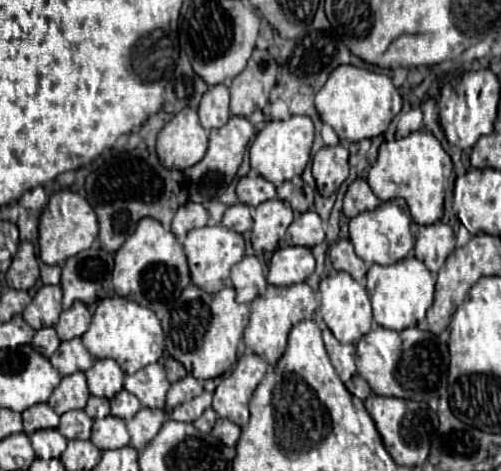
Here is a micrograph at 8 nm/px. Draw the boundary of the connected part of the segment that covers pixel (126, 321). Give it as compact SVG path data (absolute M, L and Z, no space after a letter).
M116 295L116 297L102 299L98 303L92 315L92 323L88 331L82 335L82 343L86 345L92 357L114 359L126 375L132 375L138 369L150 363L156 363L162 357L164 333L162 333L158 317L150 309L140 307L138 303L126 301L124 297Z

